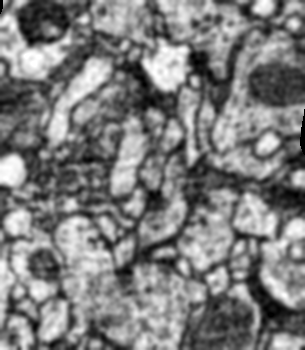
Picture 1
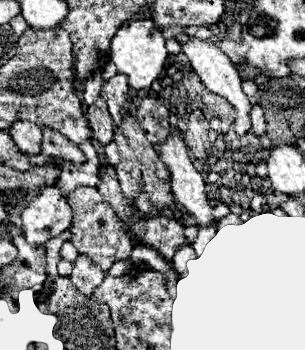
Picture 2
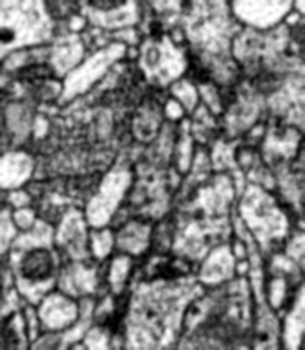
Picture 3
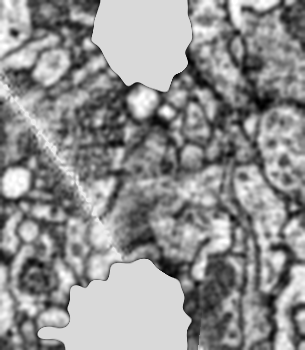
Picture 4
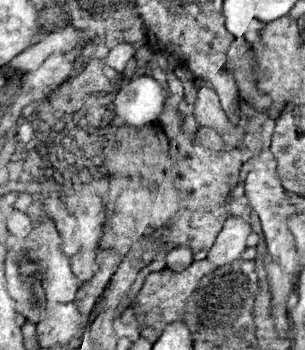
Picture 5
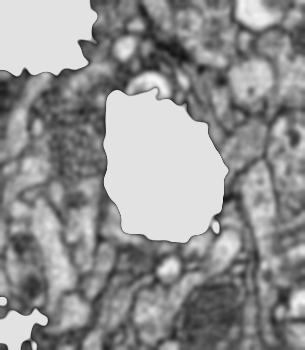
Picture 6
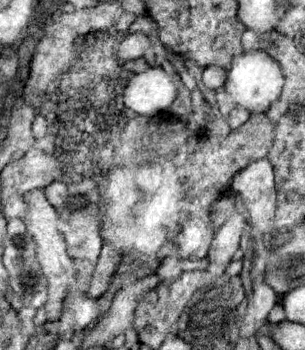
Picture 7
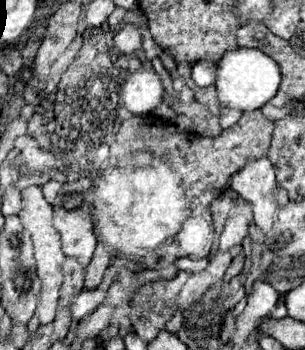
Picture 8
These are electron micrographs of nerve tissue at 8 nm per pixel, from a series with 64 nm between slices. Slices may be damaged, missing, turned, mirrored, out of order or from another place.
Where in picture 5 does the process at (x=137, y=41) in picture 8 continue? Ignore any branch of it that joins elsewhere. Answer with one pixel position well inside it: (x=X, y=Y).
(x=120, y=55)

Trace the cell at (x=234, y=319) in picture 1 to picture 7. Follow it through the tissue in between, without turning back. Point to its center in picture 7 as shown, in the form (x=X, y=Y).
(x=207, y=322)

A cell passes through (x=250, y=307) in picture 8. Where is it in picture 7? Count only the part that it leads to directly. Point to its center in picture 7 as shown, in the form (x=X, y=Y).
(x=262, y=300)

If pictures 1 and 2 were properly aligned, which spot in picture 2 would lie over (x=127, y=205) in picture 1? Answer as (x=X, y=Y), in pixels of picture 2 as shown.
(x=182, y=209)

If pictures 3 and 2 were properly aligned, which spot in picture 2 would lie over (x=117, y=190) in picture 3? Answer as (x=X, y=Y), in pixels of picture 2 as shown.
(x=191, y=193)

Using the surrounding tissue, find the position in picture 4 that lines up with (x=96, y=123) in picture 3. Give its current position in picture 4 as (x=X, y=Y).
(x=89, y=127)

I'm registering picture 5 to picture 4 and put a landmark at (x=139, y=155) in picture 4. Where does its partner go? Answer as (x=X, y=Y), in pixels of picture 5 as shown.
(x=140, y=159)

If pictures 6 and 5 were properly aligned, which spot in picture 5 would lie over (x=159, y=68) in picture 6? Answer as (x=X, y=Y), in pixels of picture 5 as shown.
(x=153, y=75)

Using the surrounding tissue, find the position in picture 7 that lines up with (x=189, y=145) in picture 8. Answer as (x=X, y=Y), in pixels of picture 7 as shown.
(x=198, y=142)

